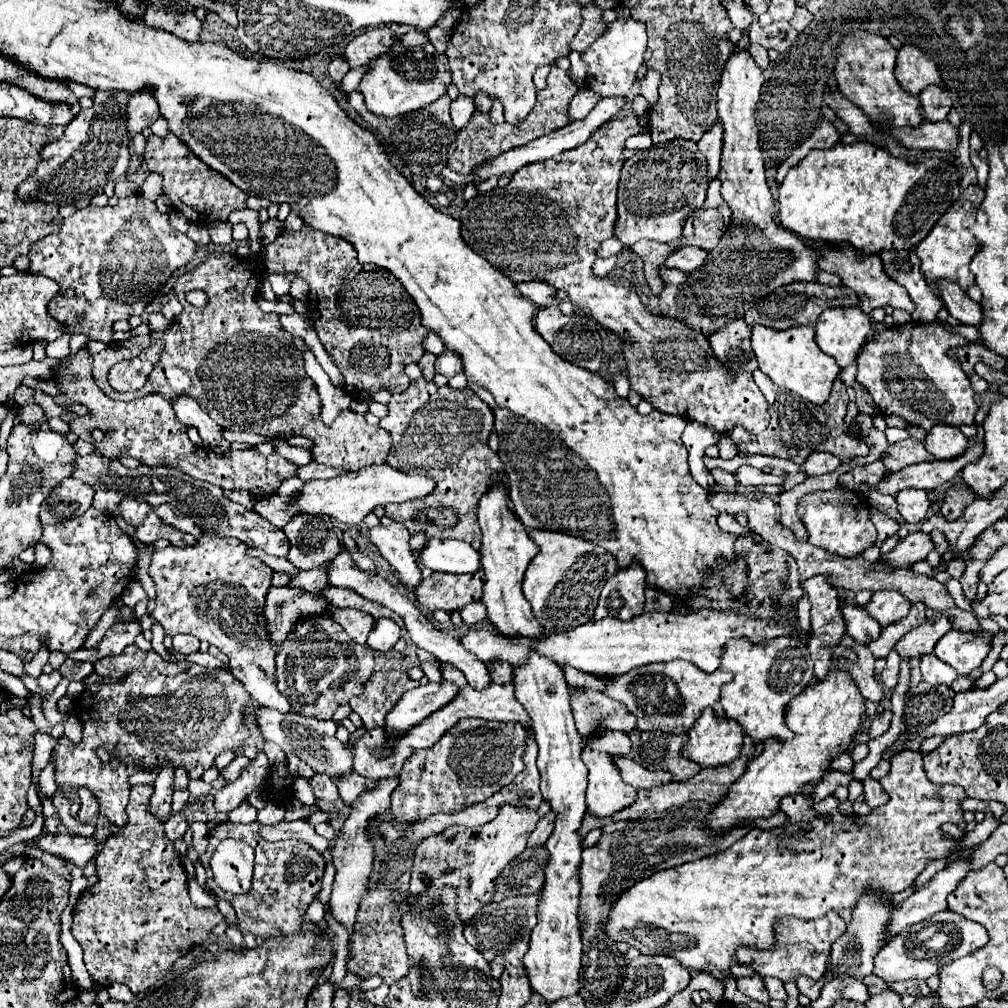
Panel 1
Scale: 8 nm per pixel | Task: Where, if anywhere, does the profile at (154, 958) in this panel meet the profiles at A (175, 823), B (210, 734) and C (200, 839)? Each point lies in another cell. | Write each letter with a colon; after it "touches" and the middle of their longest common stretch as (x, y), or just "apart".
A: touches (166, 834)
B: touches (125, 809)
C: apart

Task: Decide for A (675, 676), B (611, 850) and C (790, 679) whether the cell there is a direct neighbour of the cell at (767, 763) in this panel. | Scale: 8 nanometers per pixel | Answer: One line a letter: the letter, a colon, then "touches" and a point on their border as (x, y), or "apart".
A: apart
B: touches (735, 827)
C: touches (784, 720)

